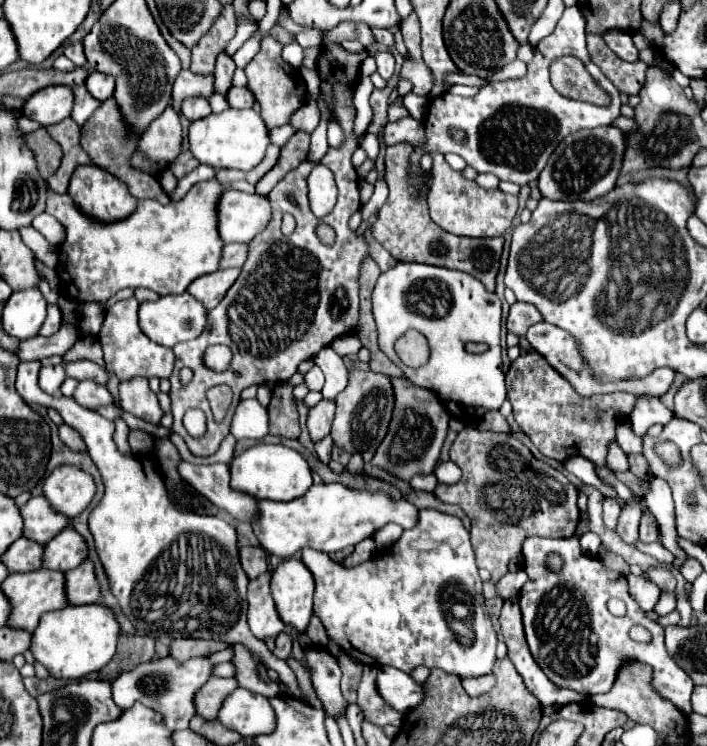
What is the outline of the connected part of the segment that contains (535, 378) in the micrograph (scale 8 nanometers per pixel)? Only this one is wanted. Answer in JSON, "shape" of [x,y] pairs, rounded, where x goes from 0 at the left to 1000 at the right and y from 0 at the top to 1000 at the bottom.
{"shape":[[[740,473],[734,481],[728,481],[717,497],[717,529],[726,543],[726,559],[737,578],[754,591],[754,597],[774,613],[785,618],[799,618],[808,610],[825,610],[836,618],[847,618],[850,626],[859,623],[859,597],[870,588],[870,570],[893,554],[898,543],[898,529],[887,527],[867,527],[867,529],[839,529],[836,535],[819,532],[813,521],[768,481],[762,473]]]}

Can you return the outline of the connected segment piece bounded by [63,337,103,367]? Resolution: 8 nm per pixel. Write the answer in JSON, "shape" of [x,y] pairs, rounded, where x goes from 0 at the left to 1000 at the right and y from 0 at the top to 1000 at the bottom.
{"shape":[[[120,452],[112,454],[112,460],[106,460],[106,465],[100,465],[100,471],[95,471],[95,476],[89,476],[89,487],[98,484],[112,484],[112,481],[132,481],[134,487],[140,487],[146,492],[146,471],[143,462],[134,452]]]}

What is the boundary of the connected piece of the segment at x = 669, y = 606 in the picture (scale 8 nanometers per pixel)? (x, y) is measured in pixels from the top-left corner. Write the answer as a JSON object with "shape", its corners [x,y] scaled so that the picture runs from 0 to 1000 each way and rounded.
{"shape":[[[935,795],[932,808],[926,811],[926,822],[932,827],[938,827],[938,824],[946,824],[952,816],[955,816],[955,798],[952,795]]]}

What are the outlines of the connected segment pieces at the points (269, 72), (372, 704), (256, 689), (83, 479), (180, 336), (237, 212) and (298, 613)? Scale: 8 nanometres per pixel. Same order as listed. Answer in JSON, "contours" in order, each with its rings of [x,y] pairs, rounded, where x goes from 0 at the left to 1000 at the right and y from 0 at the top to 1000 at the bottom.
{"contours":[[[[372,50],[369,68],[358,76],[358,82],[347,90],[349,98],[349,117],[358,122],[361,135],[369,143],[369,160],[378,165],[378,173],[397,170],[409,165],[409,154],[420,149],[431,138],[431,109],[426,106],[423,95],[397,79],[397,58],[383,50]]],[[[516,891],[513,908],[511,908],[511,916],[508,916],[508,926],[505,926],[508,929],[505,945],[513,956],[513,964],[519,964],[522,969],[530,969],[533,975],[545,975],[550,969],[567,972],[570,958],[542,942],[542,937],[536,934],[533,924],[530,924],[530,908],[533,908],[533,894]]],[[[330,865],[330,894],[332,894],[332,910],[338,921],[352,924],[358,929],[366,929],[372,934],[392,934],[395,932],[395,918],[392,913],[383,913],[378,908],[378,899],[369,889],[355,881],[355,875],[344,865]]],[[[98,623],[81,626],[61,647],[61,666],[72,674],[75,685],[83,685],[98,696],[115,690],[132,664],[134,647],[129,637]]],[[[267,393],[233,395],[225,403],[205,403],[197,409],[197,436],[214,457],[219,457],[231,465],[245,465],[248,460],[276,454],[284,449],[284,444],[293,436],[293,417]]],[[[318,253],[307,272],[307,307],[315,326],[352,326],[383,294],[378,264]]],[[[420,749],[397,752],[395,760],[383,771],[383,798],[389,806],[392,822],[403,838],[417,840],[423,849],[429,849],[434,843],[434,835],[443,824],[443,787],[446,787],[446,782],[443,782],[437,763]]]]}

